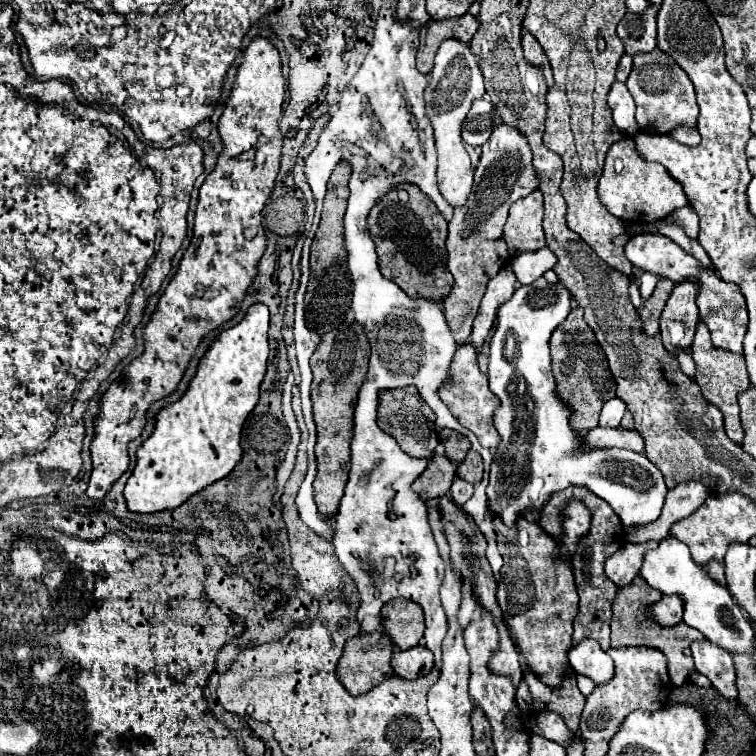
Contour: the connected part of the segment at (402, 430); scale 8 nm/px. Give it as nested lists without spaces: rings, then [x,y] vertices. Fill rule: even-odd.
[[[413,386],[383,392],[381,402],[379,402],[377,422],[389,436],[393,436],[397,440],[399,448],[413,458],[431,458],[435,452],[435,446],[439,444],[437,432],[435,432],[435,414],[425,404],[425,400],[417,394],[417,390]]]

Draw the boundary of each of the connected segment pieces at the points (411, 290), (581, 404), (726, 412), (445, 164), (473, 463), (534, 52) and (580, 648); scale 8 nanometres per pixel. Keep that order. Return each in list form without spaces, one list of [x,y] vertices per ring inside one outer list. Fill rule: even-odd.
[[[401,184],[385,194],[369,218],[369,232],[379,250],[381,274],[393,280],[411,298],[425,298],[431,302],[443,300],[453,288],[453,276],[447,270],[447,222],[431,200],[421,194],[417,186]]]
[[[573,308],[567,316],[567,322],[555,328],[555,334],[551,336],[551,356],[559,394],[561,398],[567,398],[573,408],[571,424],[577,432],[585,434],[599,424],[599,412],[603,408],[603,402],[607,400],[607,394],[615,394],[615,380],[611,378],[605,352],[601,350],[593,330],[583,320],[581,308]]]
[[[699,322],[697,324],[697,332],[695,332],[695,340],[693,340],[693,346],[691,346],[691,356],[697,364],[697,374],[695,374],[695,380],[697,384],[701,386],[701,392],[703,396],[707,398],[707,402],[715,404],[723,416],[725,416],[725,432],[727,436],[741,444],[743,442],[743,426],[741,426],[741,418],[739,418],[739,404],[737,404],[737,394],[743,392],[751,382],[747,378],[747,366],[743,362],[743,356],[741,354],[731,354],[727,350],[719,350],[713,346],[711,342],[711,334],[709,334],[709,328]]]
[[[459,40],[443,42],[443,46],[439,48],[435,56],[433,72],[429,74],[425,102],[427,102],[427,116],[435,128],[435,142],[437,142],[437,152],[439,152],[439,168],[437,168],[439,192],[453,208],[465,206],[471,194],[473,170],[471,170],[469,154],[463,148],[461,124],[473,100],[481,98],[483,94],[485,94],[484,77],[477,66],[477,58],[469,50],[469,44],[463,44]]]
[[[469,450],[465,460],[457,466],[457,476],[471,482],[471,484],[481,482],[481,478],[483,478],[483,460],[475,450]]]
[[[523,30],[523,50],[525,50],[525,58],[527,58],[531,64],[539,66],[539,68],[543,70],[543,74],[545,74],[547,84],[553,86],[553,74],[551,74],[551,68],[549,68],[549,60],[547,60],[547,56],[545,56],[543,48],[539,46],[539,42],[535,42],[535,36],[529,34],[527,30]]]
[[[585,638],[569,652],[569,664],[577,674],[589,676],[595,684],[603,684],[613,678],[611,656],[601,650],[597,640]]]

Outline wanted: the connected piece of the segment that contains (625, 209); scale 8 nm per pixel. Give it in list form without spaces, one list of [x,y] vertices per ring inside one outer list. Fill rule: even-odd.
[[[629,136],[621,138],[621,142],[615,142],[615,146],[609,148],[603,174],[597,184],[599,202],[619,220],[625,224],[653,224],[655,220],[663,220],[673,210],[687,206],[687,198],[683,194],[683,188],[663,170],[663,166],[655,162],[643,162],[639,154],[635,154],[635,144]]]

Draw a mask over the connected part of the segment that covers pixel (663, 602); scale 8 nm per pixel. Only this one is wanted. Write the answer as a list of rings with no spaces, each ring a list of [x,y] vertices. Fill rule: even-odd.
[[[663,596],[659,602],[653,602],[647,610],[647,618],[651,618],[659,626],[675,626],[681,622],[683,602],[679,598]]]

